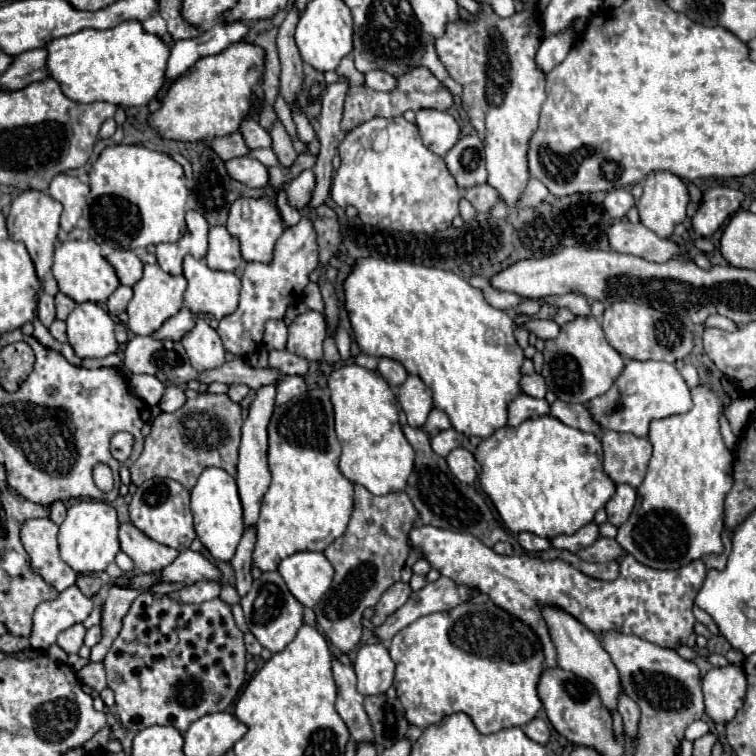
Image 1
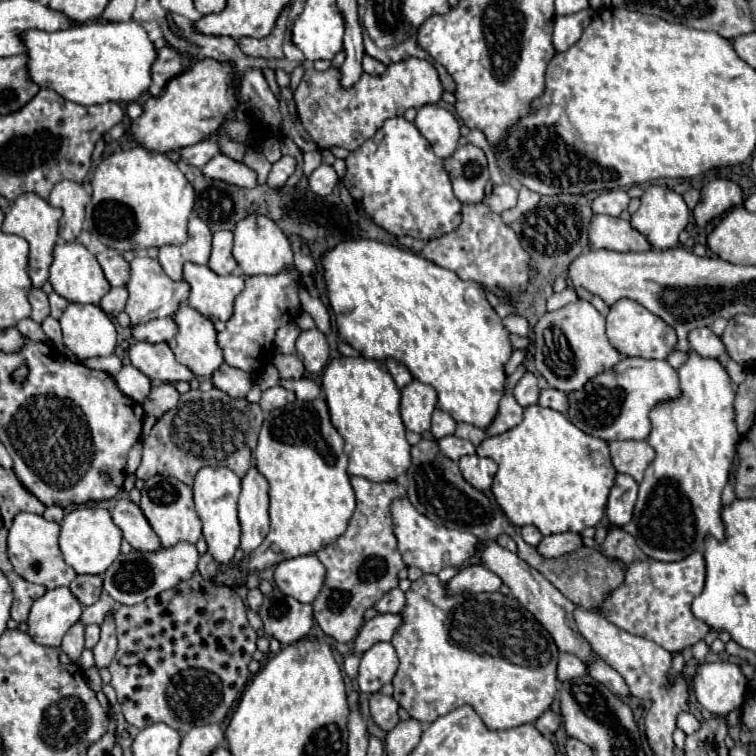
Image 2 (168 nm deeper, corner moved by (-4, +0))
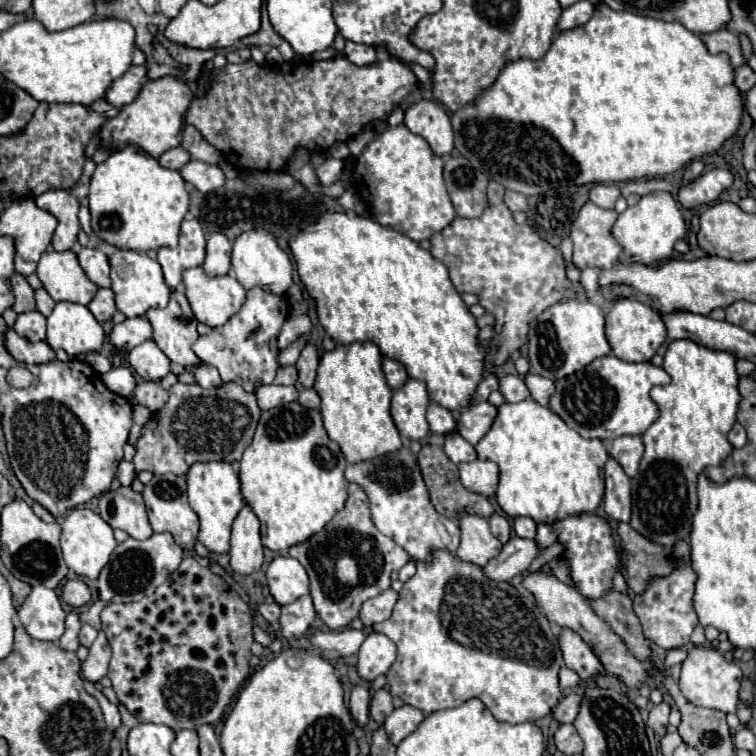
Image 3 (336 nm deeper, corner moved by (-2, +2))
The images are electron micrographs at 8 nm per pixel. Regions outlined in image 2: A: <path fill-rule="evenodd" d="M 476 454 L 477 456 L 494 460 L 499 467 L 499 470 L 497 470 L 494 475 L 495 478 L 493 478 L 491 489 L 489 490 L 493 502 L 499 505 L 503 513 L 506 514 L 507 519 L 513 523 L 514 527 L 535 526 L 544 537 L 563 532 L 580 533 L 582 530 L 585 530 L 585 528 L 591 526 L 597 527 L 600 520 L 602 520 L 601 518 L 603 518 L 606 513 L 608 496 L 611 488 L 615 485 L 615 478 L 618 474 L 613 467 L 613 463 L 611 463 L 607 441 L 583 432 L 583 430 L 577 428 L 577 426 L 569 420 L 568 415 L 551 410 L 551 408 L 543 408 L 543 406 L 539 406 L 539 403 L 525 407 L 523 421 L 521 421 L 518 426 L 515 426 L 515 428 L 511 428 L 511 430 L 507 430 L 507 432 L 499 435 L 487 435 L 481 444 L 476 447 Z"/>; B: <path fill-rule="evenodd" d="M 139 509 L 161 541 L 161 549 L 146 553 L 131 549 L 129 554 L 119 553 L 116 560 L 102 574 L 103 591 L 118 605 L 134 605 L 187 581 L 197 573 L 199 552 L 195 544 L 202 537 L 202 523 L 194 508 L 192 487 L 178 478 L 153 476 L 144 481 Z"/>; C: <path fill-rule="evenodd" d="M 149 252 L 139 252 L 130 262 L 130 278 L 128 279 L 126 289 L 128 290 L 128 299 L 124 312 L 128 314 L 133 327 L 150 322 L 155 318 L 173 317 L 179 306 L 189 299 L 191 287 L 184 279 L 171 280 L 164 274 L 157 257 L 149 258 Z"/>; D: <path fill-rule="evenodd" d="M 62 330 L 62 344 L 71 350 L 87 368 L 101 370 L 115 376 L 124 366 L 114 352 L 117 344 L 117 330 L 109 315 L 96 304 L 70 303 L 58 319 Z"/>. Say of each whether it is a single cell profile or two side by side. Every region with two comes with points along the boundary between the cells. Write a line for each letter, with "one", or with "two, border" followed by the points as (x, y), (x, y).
A: one
B: two, border (194, 545), (186, 541), (179, 541), (173, 545), (162, 547)
C: one
D: two, border (114, 353), (87, 357), (81, 361)

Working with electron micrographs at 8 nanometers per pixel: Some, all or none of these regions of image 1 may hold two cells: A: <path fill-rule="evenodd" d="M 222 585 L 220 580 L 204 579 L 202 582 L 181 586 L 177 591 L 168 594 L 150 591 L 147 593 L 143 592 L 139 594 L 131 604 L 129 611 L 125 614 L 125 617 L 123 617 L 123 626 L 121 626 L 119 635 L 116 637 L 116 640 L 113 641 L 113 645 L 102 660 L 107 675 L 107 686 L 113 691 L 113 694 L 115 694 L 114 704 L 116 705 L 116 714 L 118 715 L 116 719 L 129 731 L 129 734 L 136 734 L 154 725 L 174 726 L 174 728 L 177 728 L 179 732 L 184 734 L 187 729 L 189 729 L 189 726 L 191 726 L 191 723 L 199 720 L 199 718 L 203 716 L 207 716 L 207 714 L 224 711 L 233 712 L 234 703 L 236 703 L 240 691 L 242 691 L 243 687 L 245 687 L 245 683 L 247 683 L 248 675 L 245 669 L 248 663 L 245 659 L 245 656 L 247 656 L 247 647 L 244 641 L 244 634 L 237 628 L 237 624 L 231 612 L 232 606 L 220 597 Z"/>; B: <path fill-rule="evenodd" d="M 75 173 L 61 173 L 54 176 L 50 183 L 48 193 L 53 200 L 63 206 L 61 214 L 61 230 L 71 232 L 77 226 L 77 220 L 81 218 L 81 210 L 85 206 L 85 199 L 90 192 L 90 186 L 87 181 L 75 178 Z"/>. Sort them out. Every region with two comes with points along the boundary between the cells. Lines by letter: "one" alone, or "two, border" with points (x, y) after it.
A: two, border (167, 595), (178, 598), (182, 602), (190, 603), (199, 603), (217, 596), (219, 597)
B: one

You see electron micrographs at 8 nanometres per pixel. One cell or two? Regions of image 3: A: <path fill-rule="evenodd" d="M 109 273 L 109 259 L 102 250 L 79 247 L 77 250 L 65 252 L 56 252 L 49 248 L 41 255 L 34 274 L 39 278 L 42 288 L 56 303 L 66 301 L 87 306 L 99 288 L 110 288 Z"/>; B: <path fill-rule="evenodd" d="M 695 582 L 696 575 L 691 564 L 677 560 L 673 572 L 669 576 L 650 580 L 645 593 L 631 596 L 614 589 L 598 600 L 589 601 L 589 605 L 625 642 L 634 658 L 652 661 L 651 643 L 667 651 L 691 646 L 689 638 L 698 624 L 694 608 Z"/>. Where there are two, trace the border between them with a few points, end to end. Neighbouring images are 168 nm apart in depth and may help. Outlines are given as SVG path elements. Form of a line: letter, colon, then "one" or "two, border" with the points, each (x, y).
A: two, border (77, 250), (75, 253), (76, 259), (82, 271), (99, 287)
B: two, border (632, 596), (632, 607), (639, 620), (642, 634), (650, 643)

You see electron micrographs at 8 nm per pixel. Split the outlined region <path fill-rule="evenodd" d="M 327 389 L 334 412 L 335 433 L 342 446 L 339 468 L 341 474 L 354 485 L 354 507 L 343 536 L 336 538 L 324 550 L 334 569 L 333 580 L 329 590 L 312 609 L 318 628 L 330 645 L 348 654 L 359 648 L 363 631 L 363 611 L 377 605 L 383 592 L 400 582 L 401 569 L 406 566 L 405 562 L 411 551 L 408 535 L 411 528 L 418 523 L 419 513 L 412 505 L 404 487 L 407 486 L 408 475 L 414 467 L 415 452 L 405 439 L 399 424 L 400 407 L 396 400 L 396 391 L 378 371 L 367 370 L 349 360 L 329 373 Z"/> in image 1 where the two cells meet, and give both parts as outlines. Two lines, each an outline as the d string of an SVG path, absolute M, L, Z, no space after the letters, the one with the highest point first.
M352 360L329 373L327 389L334 412L335 433L342 446L341 474L353 485L361 484L377 496L404 491L414 467L415 452L399 424L396 391L378 371L367 370Z
M361 484L354 485L353 513L345 533L324 550L334 569L331 586L312 608L318 628L330 645L342 653L359 648L363 611L377 605L383 592L400 582L401 569L406 566L411 551L408 535L418 521L419 513L405 491L377 496Z

